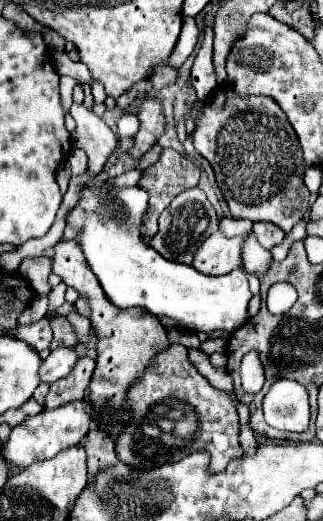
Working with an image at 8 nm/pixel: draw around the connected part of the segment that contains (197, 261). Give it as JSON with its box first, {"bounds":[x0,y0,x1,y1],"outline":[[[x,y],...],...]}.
{"bounds":[192,231,244,275],"outline":[[[222,231],[212,233],[196,251],[192,267],[208,275],[224,275],[236,267],[242,267],[240,245],[244,235],[226,237]]]}

